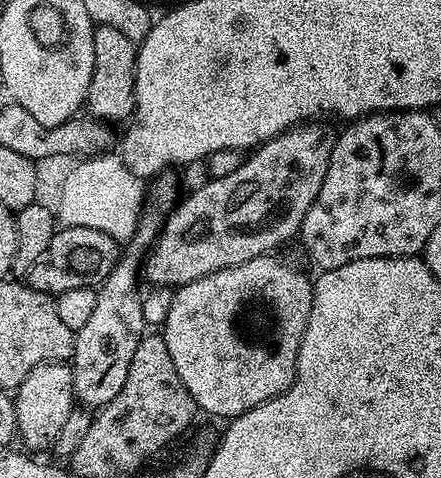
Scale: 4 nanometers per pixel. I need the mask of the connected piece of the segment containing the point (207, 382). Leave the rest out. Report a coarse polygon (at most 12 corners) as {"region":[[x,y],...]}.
{"region":[[258,256],[175,289],[161,335],[196,409],[295,381],[313,280]]}

